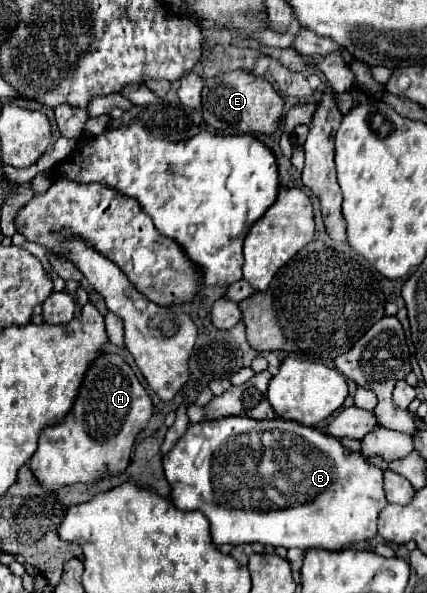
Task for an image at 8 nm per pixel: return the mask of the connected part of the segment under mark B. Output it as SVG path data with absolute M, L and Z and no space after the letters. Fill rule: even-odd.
M228 416L192 424L164 456L162 466L172 486L172 504L178 510L202 512L210 522L212 542L216 546L260 542L300 550L342 550L350 542L372 538L376 534L376 520L386 506L382 470L364 462L358 452L348 452L340 440L282 418L254 420Z

